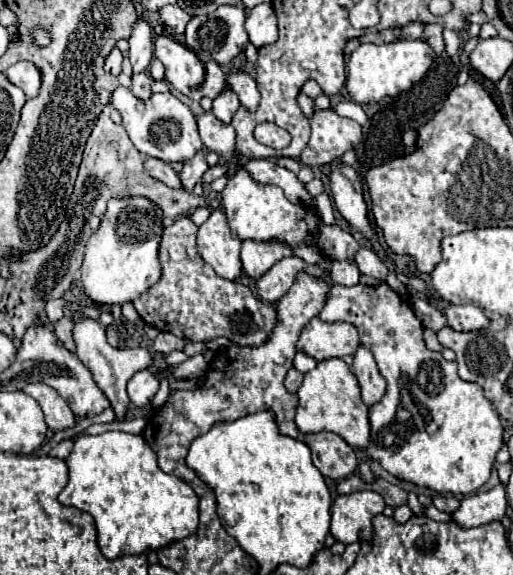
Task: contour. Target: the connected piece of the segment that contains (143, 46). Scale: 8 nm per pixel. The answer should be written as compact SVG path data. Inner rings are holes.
M139 19L129 39L129 61L133 65L133 75L147 71L151 59L153 59L153 29L147 21Z

